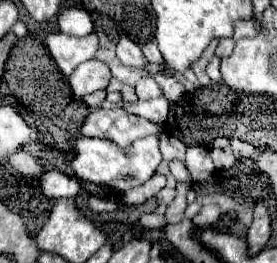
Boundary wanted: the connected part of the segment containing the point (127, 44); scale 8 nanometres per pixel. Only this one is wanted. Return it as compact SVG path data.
M121 36L117 42L117 58L127 64L127 66L135 66L139 70L143 70L143 64L147 64L145 56L141 54L141 48L127 36Z

